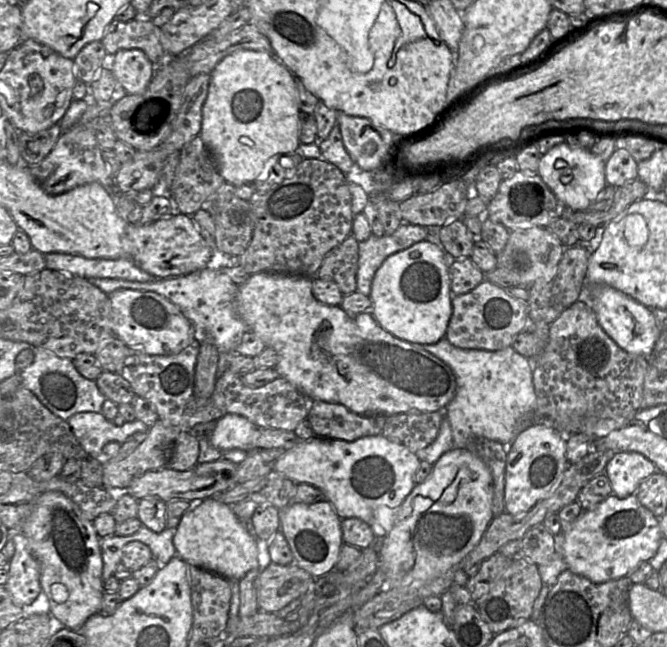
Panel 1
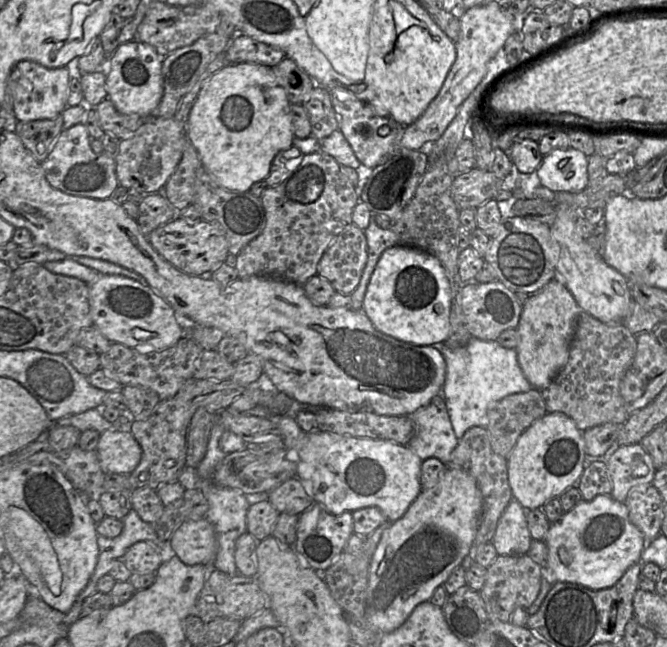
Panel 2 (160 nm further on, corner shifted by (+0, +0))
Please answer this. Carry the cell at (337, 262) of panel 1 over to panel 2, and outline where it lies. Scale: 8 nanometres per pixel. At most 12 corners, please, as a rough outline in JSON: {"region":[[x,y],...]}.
{"region":[[351,223],[322,255],[317,275],[350,295],[367,256]]}

